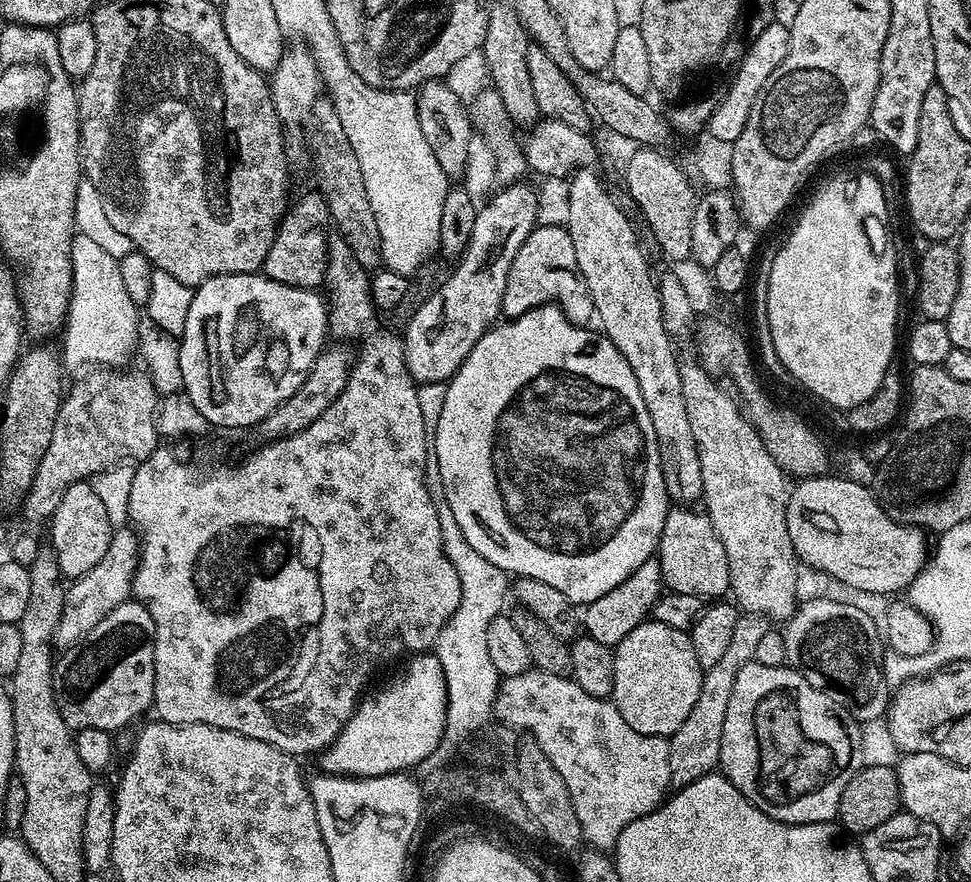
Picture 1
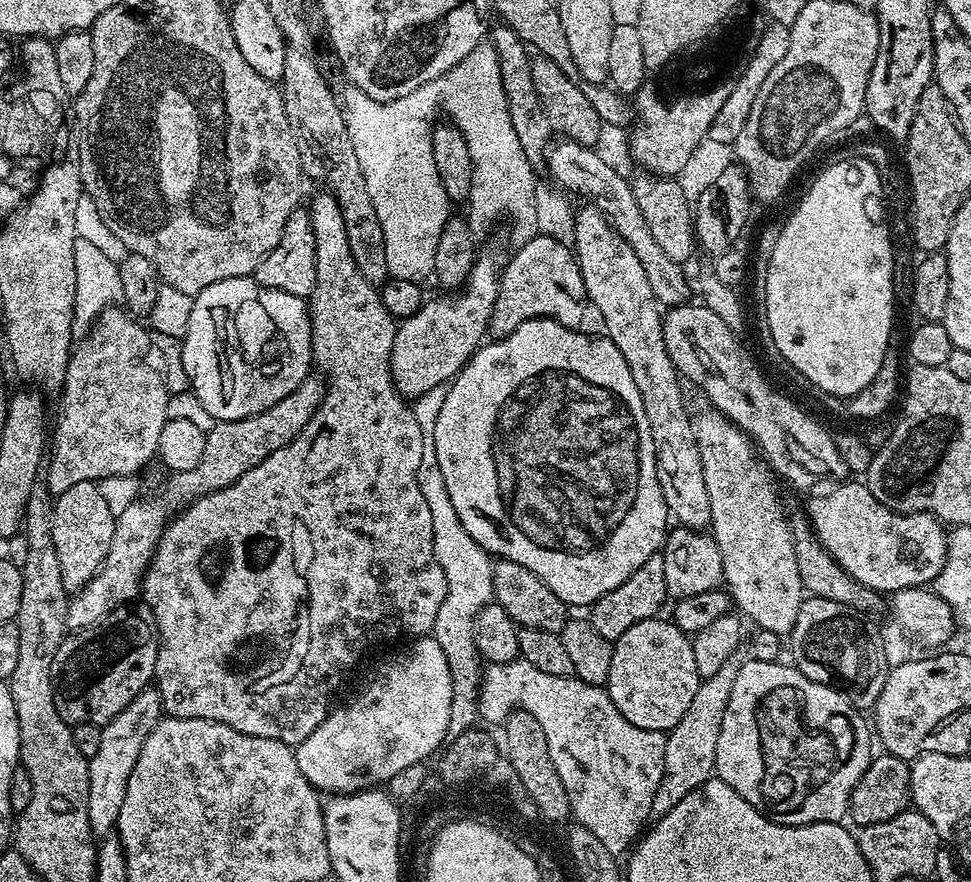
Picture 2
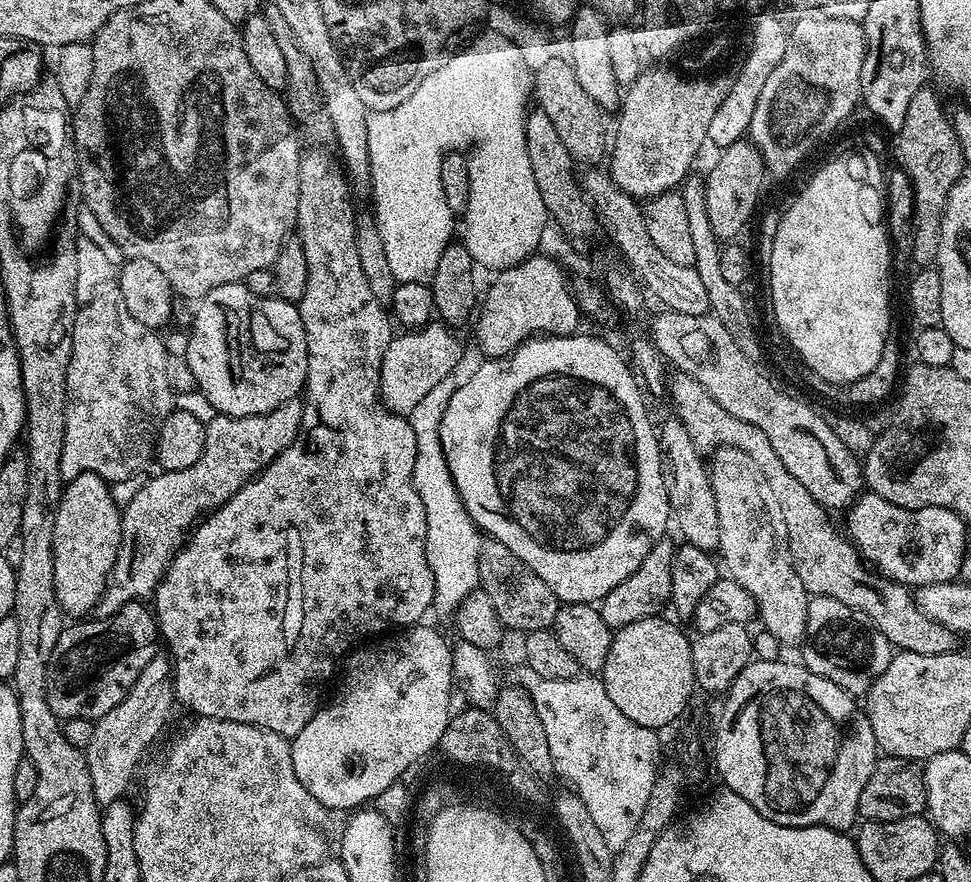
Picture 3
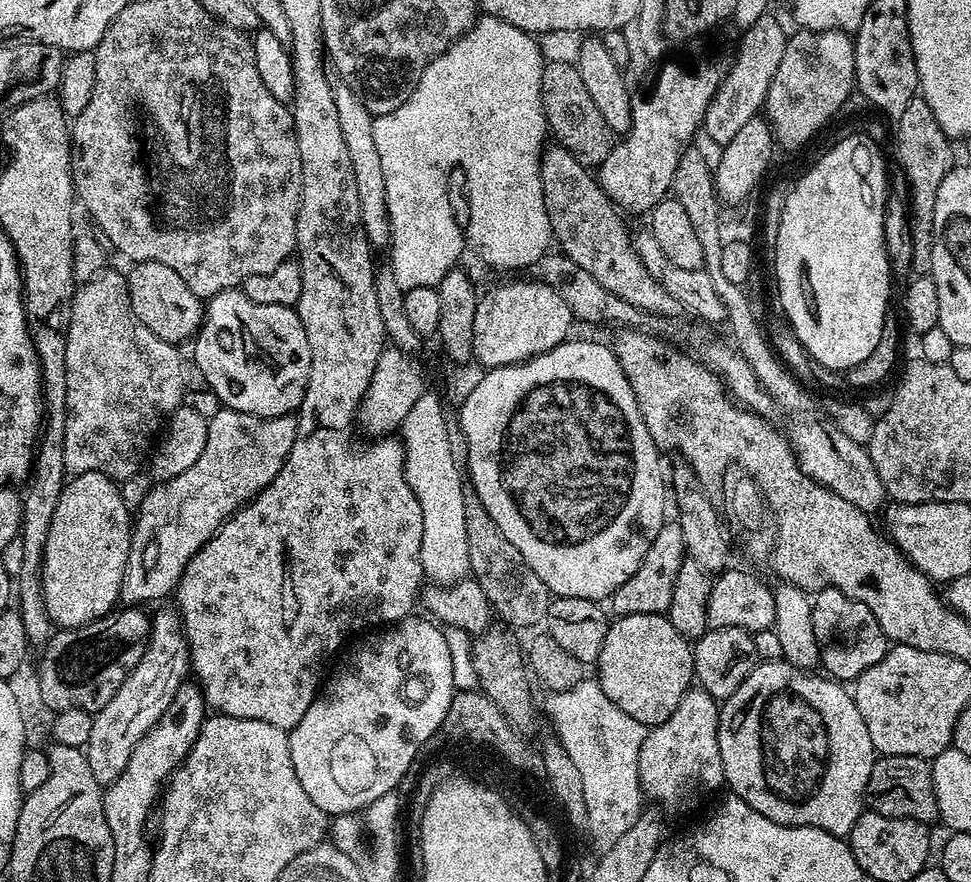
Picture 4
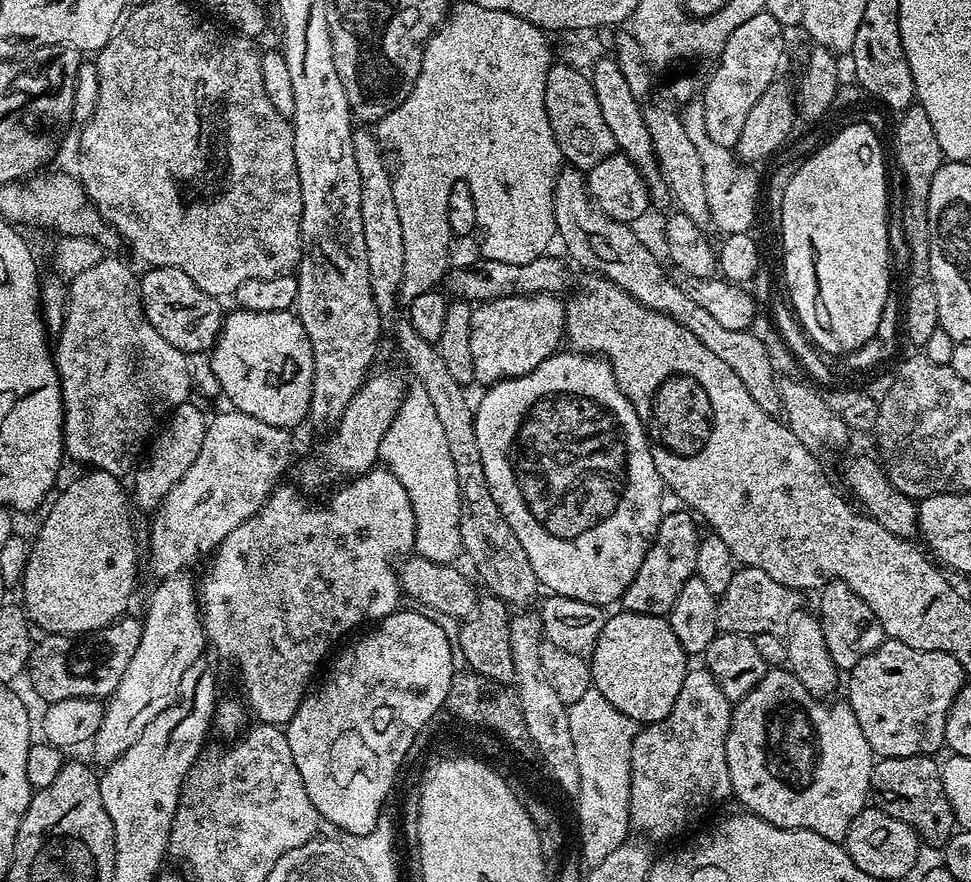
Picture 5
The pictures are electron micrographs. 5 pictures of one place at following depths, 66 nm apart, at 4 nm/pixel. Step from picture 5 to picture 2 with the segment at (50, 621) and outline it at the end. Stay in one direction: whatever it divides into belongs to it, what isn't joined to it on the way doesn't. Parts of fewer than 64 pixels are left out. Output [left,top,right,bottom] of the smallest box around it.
[52,480,117,594]

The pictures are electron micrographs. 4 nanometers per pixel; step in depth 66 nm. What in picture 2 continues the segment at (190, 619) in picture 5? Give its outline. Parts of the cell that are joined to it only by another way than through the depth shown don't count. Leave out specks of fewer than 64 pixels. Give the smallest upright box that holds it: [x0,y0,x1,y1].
[86,686,164,838]

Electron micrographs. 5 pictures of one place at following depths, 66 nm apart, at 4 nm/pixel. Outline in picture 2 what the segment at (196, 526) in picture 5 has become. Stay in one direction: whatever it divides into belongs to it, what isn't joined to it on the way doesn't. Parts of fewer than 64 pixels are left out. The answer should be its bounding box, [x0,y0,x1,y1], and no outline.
[68,374,325,630]

